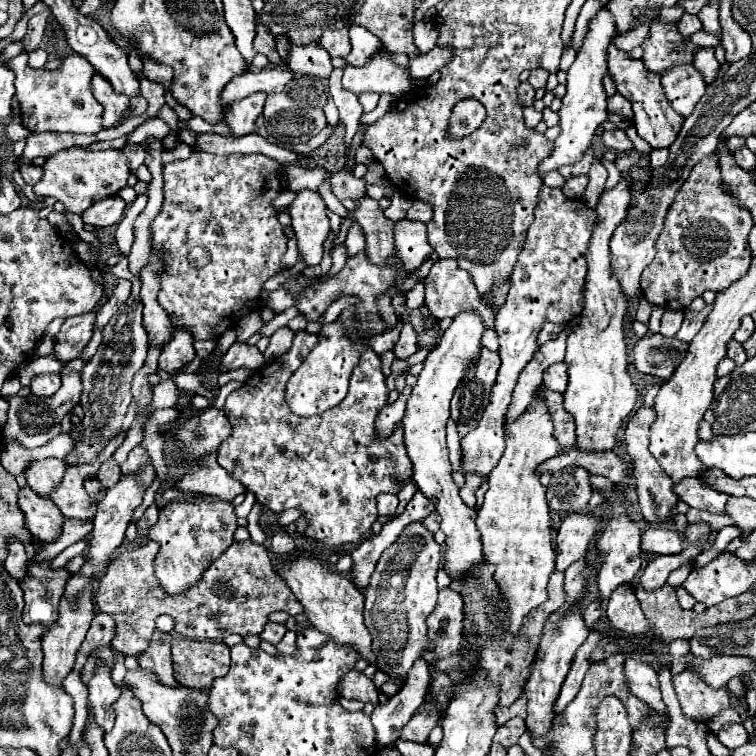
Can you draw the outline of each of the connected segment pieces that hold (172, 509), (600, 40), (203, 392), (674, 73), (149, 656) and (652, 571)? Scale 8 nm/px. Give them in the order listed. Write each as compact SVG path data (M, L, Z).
M203 498L203 500L187 500L187 502L173 502L167 504L165 508L159 510L159 520L157 524L149 530L149 538L159 542L159 554L155 558L155 576L159 584L169 592L169 594L179 594L191 588L205 572L205 568L225 552L233 544L233 532L237 528L237 516L233 512L233 504L219 500L219 498Z
M601 8L597 16L589 22L589 32L585 36L585 44L579 48L575 62L567 70L567 94L563 96L563 106L559 110L561 116L561 136L555 140L553 154L545 158L539 166L539 174L545 174L549 170L557 170L559 166L579 162L585 154L585 150L591 146L591 138L597 130L597 126L605 120L607 116L607 94L603 90L603 76L607 72L607 48L617 36L617 26L613 24L613 16L609 16L607 8Z
M157 369L156 374L161 379L171 379L181 391L187 391L191 393L196 393L201 396L205 396L211 402L216 397L216 391L209 391L206 387L201 384L201 381L195 373L185 373L177 375L169 375L164 370Z
M691 64L671 68L661 78L661 82L667 98L681 116L691 116L697 100L701 100L701 96L705 94L705 82Z
M155 630L147 650L143 650L137 660L139 666L145 670L155 670L163 684L177 684L173 678L173 664L171 664L171 634Z
M689 544L683 552L679 552L677 556L657 556L655 560L651 560L647 564L647 568L641 574L641 586L645 590L653 590L653 588L661 588L667 582L667 576L679 568L685 560L693 560L697 554L701 552L699 544Z

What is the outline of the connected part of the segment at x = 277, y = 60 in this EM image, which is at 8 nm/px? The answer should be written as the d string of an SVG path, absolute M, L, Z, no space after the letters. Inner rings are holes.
M261 24L257 26L257 36L255 36L253 46L255 46L255 50L257 50L259 54L265 54L271 64L283 66L283 60L281 60L281 56L277 54L277 48L275 48L275 38L273 38Z

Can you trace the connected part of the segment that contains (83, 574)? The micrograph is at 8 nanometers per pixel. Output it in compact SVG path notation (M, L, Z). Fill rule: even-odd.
M149 464L149 466L143 468L141 474L137 474L137 476L123 476L113 488L107 490L105 498L97 504L97 514L93 518L93 538L89 542L87 562L81 568L81 572L73 574L73 578L67 582L65 598L75 600L75 596L79 594L79 590L83 590L89 580L95 580L105 570L107 558L111 558L111 554L121 546L121 542L125 538L127 524L129 524L129 520L133 516L133 510L143 502L143 494L147 490L147 486L153 482L153 478L155 478L155 468L153 468L153 464Z

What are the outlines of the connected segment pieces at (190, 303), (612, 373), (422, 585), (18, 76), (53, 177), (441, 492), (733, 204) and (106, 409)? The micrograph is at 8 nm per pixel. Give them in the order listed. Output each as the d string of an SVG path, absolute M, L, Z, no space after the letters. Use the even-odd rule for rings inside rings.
M193 152L191 158L171 162L163 166L163 178L165 178L165 202L161 212L151 224L151 236L153 236L153 248L163 250L165 260L165 272L161 274L161 292L159 292L159 304L167 312L171 324L175 328L185 328L195 336L195 340L217 340L225 330L233 328L241 316L249 314L261 296L263 284L273 278L277 272L281 272L281 256L287 248L287 236L283 232L283 226L277 220L277 210L271 206L271 202L281 194L281 164L277 164L273 158L267 158L263 154L229 154L229 156L215 156L209 152Z
M621 180L611 188L603 190L599 204L595 208L597 220L593 224L593 236L587 250L587 278L585 278L585 296L583 312L579 324L567 336L567 374L569 386L565 392L565 410L575 420L575 448L581 452L607 452L613 450L617 430L621 422L633 412L637 402L637 390L627 372L627 346L623 334L623 320L627 314L627 300L621 292L621 284L613 278L611 260L609 260L609 240L615 228L623 222L631 202L629 180Z
M413 522L403 530L401 538L381 554L377 568L371 576L369 588L365 590L363 616L365 616L365 626L369 628L371 638L373 638L373 654L377 656L377 668L379 668L379 672L387 674L391 680L399 678L401 686L405 684L407 672L415 664L415 660L419 660L423 656L423 652L433 650L433 642L427 640L425 620L437 604L435 574L437 574L439 566L441 566L441 546L433 540L433 534L421 522Z
M73 53L57 70L33 70L27 66L27 54L19 54L9 60L9 68L15 72L15 96L21 104L23 126L29 132L71 132L71 134L97 134L103 130L103 107L91 92L93 66L83 56Z
M69 148L47 158L47 162L43 164L43 178L33 186L33 192L37 196L55 196L67 206L69 212L83 214L97 200L111 198L121 188L125 188L129 174L131 170L127 166L123 150L91 152L81 148Z
M461 312L457 318L453 318L451 326L441 338L441 344L429 352L423 364L423 372L419 374L419 380L407 400L407 412L403 418L403 438L407 456L413 462L413 480L429 500L435 498L435 510L441 516L441 530L447 534L445 566L451 572L451 580L463 580L465 570L483 562L479 530L475 526L477 512L469 508L459 496L459 486L451 478L451 462L445 444L449 402L465 370L477 360L483 332L485 326L477 312Z
M717 156L701 160L683 188L677 192L673 206L665 218L665 228L657 240L657 256L641 274L641 290L645 298L667 310L685 310L693 298L705 290L725 290L747 274L751 252L747 236L753 218L739 200L731 198L723 188Z
M129 296L129 300L113 314L109 324L103 328L103 342L81 372L83 374L81 406L85 418L83 418L83 436L77 444L79 462L93 460L107 446L107 442L119 432L125 412L131 404L129 388L133 374L143 366L145 356L147 356L147 334L141 324L141 300Z

